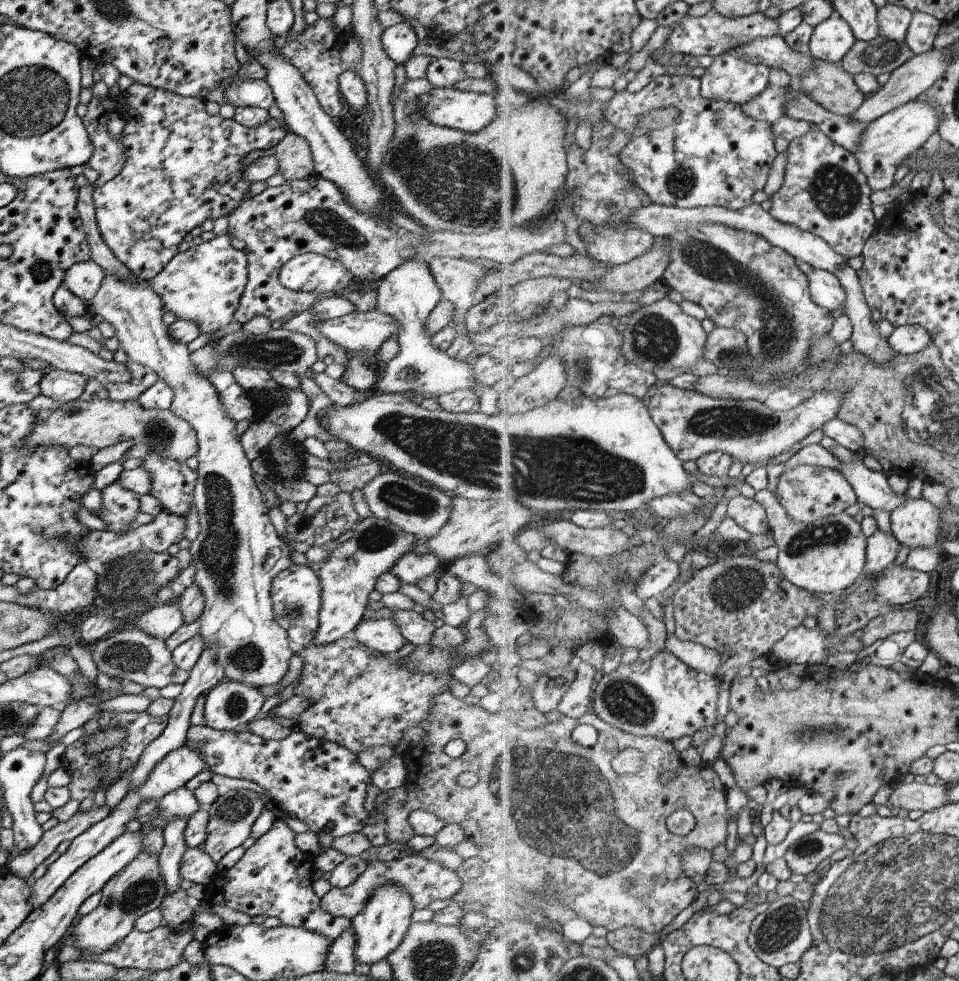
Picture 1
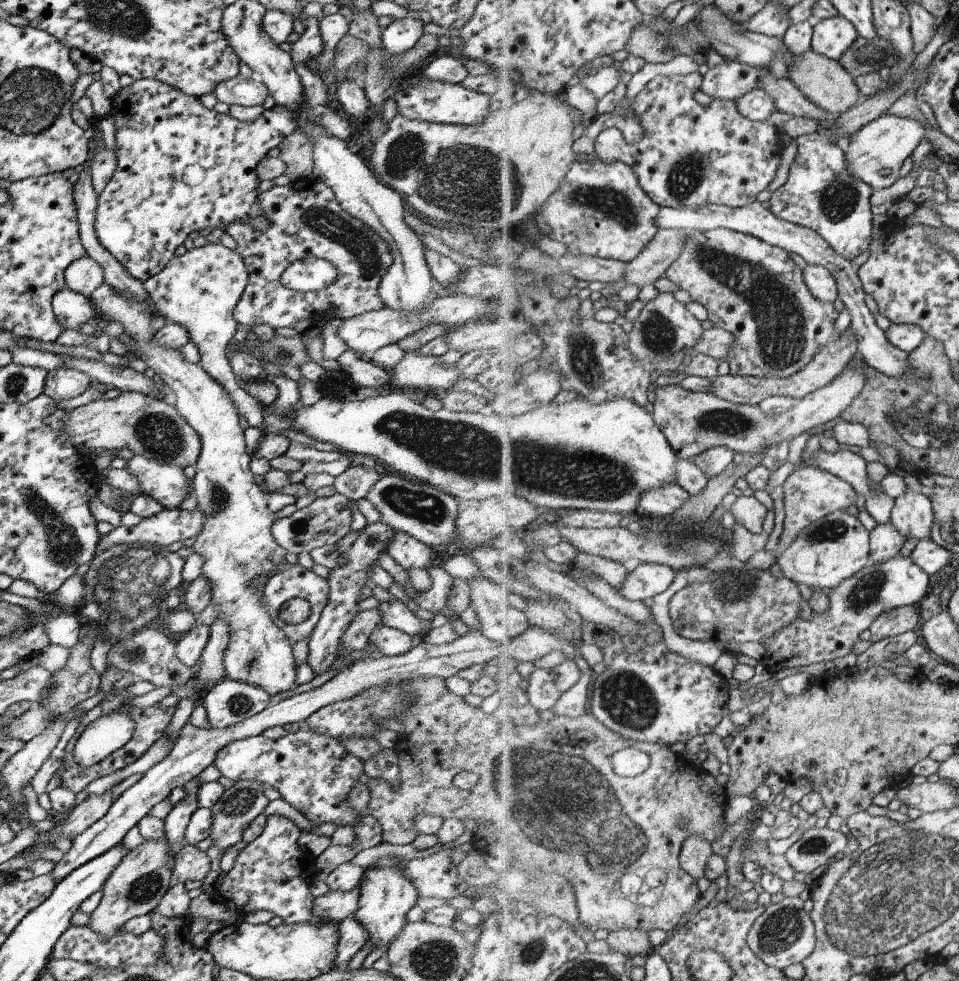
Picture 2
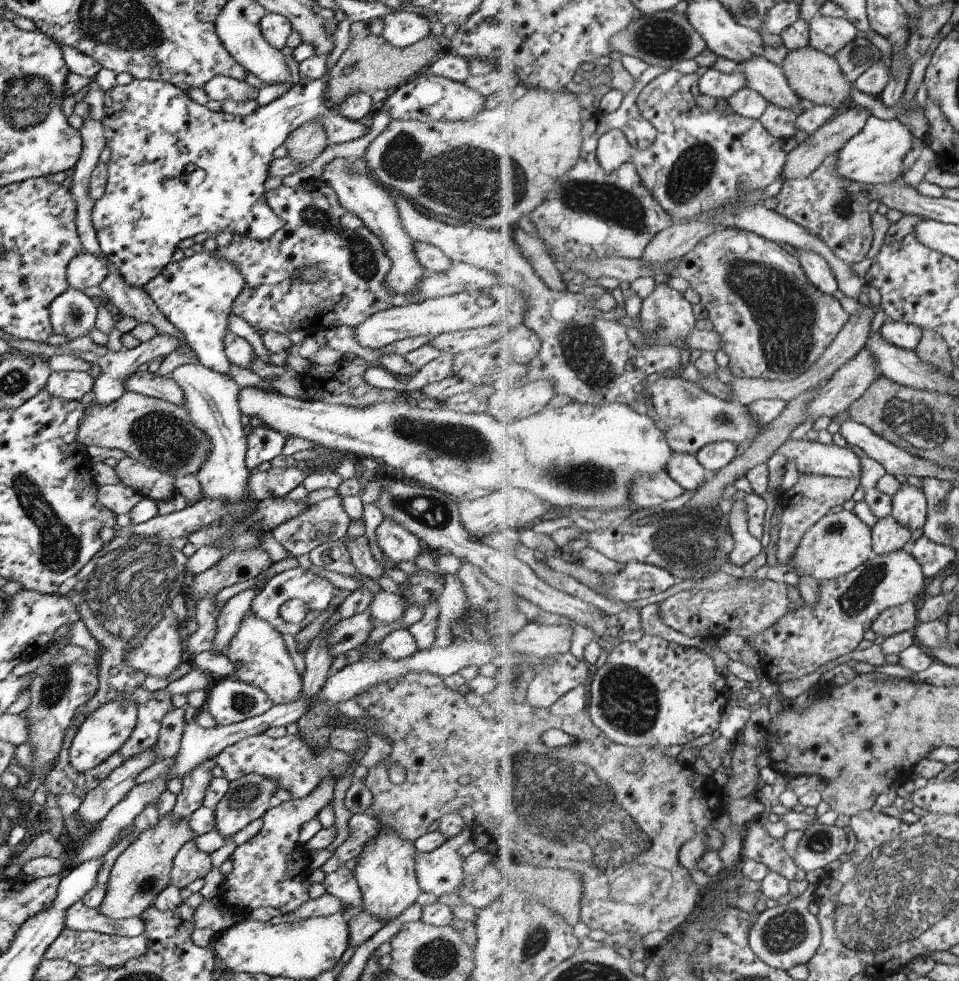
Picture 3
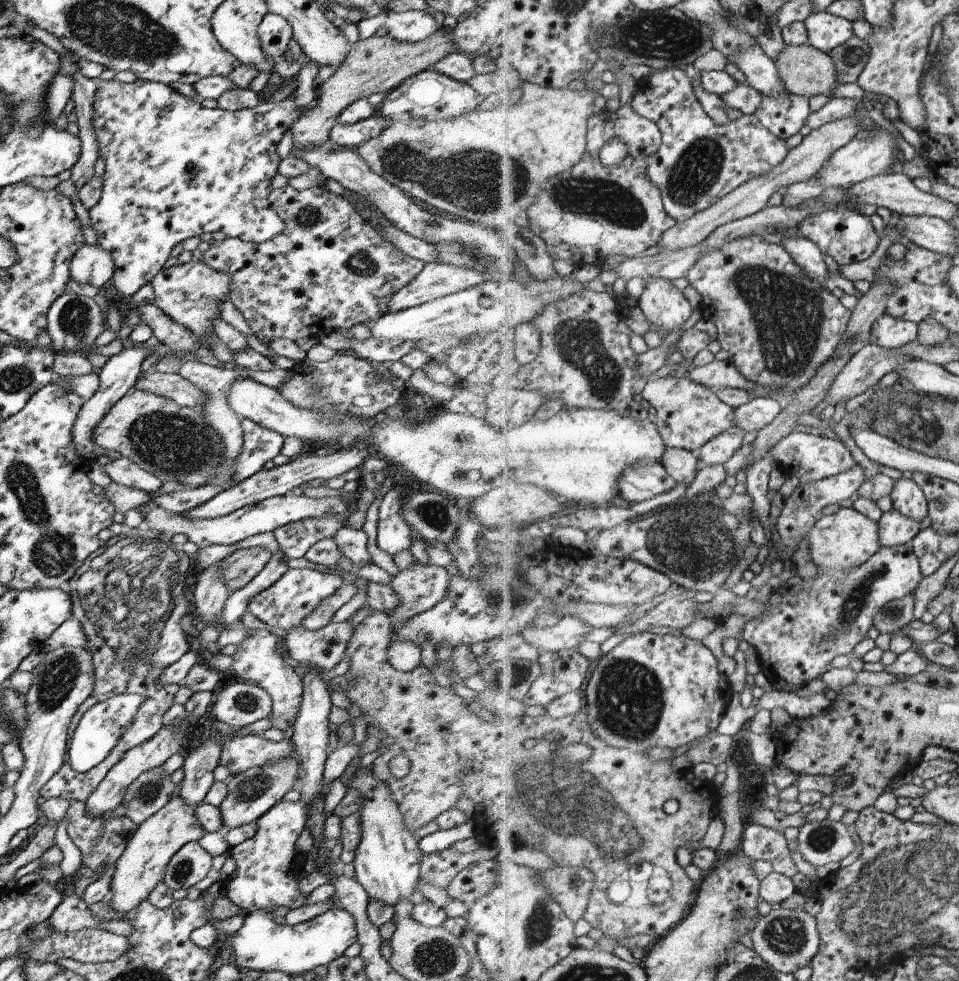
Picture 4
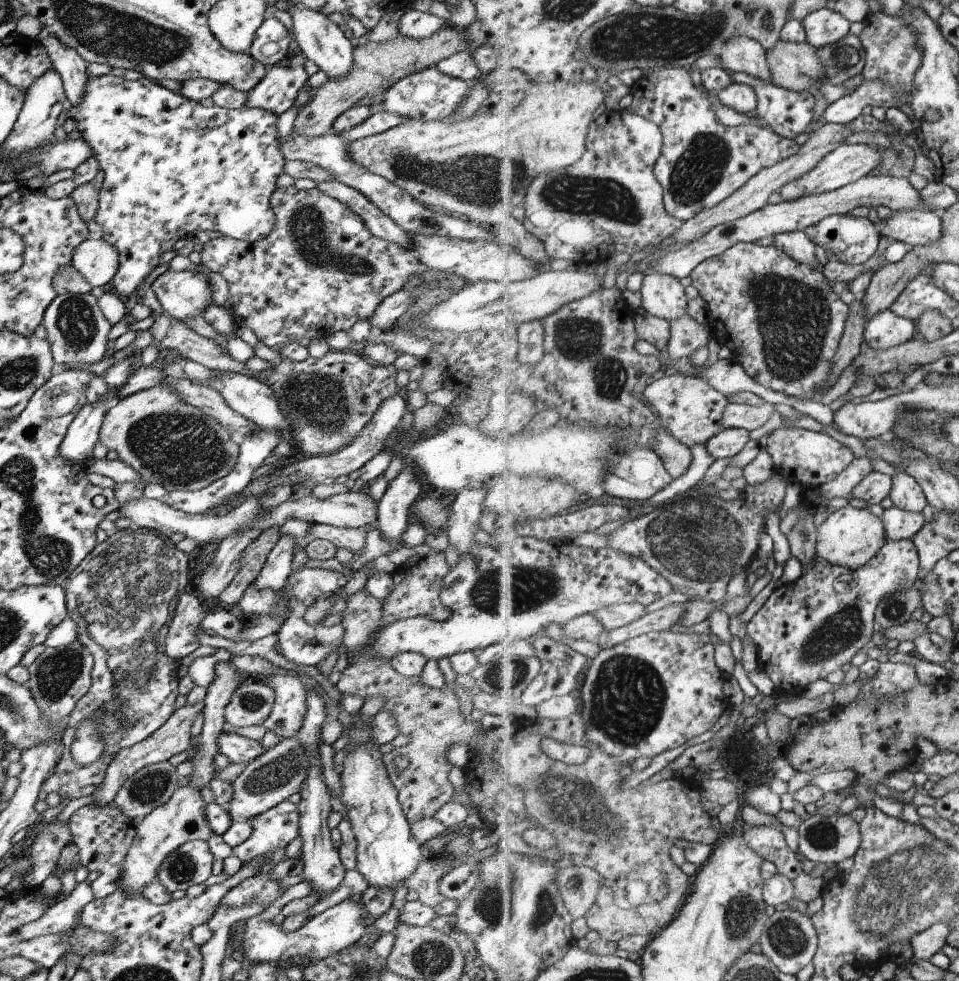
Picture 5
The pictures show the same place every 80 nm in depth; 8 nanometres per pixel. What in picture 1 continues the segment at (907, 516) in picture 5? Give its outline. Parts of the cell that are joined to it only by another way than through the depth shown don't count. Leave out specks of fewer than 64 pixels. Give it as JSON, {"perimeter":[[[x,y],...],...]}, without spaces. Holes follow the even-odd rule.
{"perimeter":[[[881,528],[868,537],[868,563],[863,575],[879,578],[880,572],[895,562],[899,544],[899,539],[894,533],[885,532]]]}

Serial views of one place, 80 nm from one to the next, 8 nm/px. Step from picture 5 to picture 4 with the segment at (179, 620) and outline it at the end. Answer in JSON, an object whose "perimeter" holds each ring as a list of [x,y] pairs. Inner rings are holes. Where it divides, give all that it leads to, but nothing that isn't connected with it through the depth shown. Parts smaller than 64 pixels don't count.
{"perimeter":[[[186,596],[184,600],[181,600],[179,604],[175,605],[170,610],[169,616],[164,622],[160,639],[158,640],[158,647],[151,655],[152,665],[154,667],[161,667],[162,669],[166,668],[169,664],[175,662],[182,654],[185,654],[185,652],[191,650],[192,646],[194,646],[194,643],[191,641],[191,639],[185,633],[183,633],[181,624],[179,623],[179,620],[181,620],[181,617],[185,616],[185,614],[194,616],[193,612],[194,608],[189,596]]]}

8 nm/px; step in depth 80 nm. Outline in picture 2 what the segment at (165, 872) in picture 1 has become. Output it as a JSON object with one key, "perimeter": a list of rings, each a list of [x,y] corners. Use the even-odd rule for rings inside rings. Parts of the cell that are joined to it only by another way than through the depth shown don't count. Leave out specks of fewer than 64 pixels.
{"perimeter":[[[195,777],[189,779],[183,786],[184,797],[178,800],[164,817],[163,831],[166,838],[169,850],[172,852],[172,860],[176,852],[185,844],[184,842],[184,828],[189,822],[192,812],[198,806],[196,798],[198,788],[202,783],[197,781]]]}

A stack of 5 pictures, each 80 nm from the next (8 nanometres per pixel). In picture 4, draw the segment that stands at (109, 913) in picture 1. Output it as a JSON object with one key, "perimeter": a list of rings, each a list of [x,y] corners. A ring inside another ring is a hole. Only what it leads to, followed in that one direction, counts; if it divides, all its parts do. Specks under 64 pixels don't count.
{"perimeter":[[[179,795],[170,798],[157,812],[136,825],[121,856],[116,860],[107,896],[110,907],[120,913],[129,912],[145,900],[157,883],[162,882],[167,861],[189,841],[198,841],[204,834],[197,822],[193,805],[188,805]]]}

